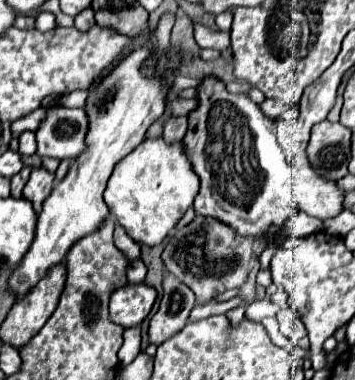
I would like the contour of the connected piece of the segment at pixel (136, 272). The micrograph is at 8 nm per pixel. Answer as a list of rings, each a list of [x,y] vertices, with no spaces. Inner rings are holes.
[[[142,260],[130,262],[130,266],[128,266],[128,282],[130,284],[140,284],[140,282],[144,282],[144,278],[146,278],[144,262]]]

